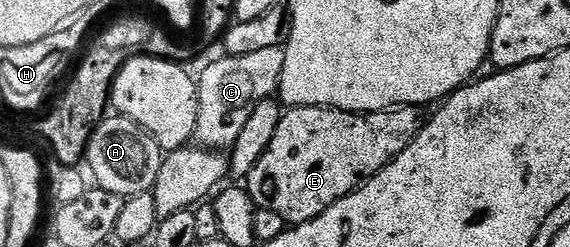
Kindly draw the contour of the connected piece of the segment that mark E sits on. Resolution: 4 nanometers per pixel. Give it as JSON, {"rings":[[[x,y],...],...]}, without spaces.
{"rings":[[[401,106],[390,108],[386,112],[370,112],[367,114],[363,112],[344,112],[341,108],[288,108],[281,115],[278,130],[274,130],[274,138],[270,142],[266,154],[262,154],[262,158],[258,158],[258,166],[254,166],[254,170],[246,178],[248,192],[252,195],[252,200],[256,203],[257,208],[274,210],[274,214],[282,214],[285,225],[295,226],[310,222],[314,218],[321,216],[326,210],[330,210],[330,206],[334,206],[334,202],[338,202],[355,192],[371,176],[378,175],[394,158],[398,158],[398,154],[402,154],[402,150],[406,150],[406,146],[410,146],[410,142],[414,142],[414,138],[420,132],[422,127],[420,112],[421,109],[416,106]]]}

